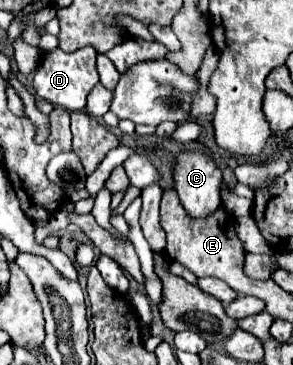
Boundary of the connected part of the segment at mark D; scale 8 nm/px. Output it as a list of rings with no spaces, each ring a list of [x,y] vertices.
[[[60,48],[48,52],[34,72],[32,84],[34,84],[36,96],[48,100],[54,106],[62,106],[66,110],[84,110],[88,92],[98,84],[96,56],[98,54],[94,48],[82,48],[82,50],[76,50],[72,54],[60,52]]]

